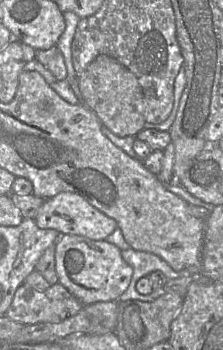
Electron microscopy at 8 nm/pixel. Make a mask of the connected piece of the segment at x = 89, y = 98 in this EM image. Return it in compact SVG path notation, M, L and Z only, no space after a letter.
M108 55L97 56L78 75L81 102L91 109L103 126L119 137L136 136L145 128L145 100L137 77Z

